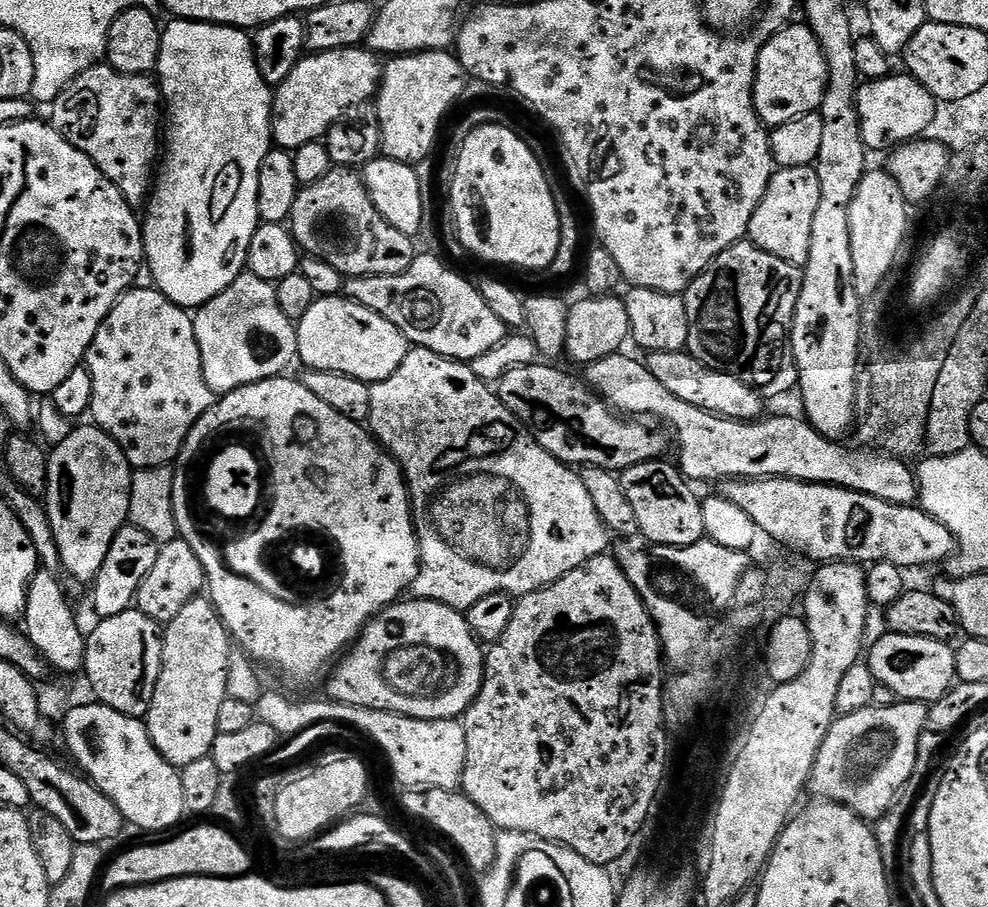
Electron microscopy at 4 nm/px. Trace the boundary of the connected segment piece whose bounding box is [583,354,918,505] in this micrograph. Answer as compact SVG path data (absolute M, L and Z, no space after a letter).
M617 354L608 356L597 364L589 364L583 369L587 387L591 388L609 408L628 418L652 418L657 416L661 425L672 427L671 435L674 444L680 447L678 467L689 481L716 480L723 482L737 478L779 478L782 480L804 480L807 484L833 484L839 488L849 488L851 492L870 494L874 498L882 498L882 502L891 504L915 505L918 500L916 473L907 468L903 459L892 455L881 454L875 450L857 450L843 448L843 443L828 440L818 429L813 428L807 419L795 420L792 416L772 416L753 420L727 420L721 416L710 414L706 410L698 410L698 406L690 406L690 402L682 402L682 398L674 398L654 374L650 374L647 363L635 360L632 356Z

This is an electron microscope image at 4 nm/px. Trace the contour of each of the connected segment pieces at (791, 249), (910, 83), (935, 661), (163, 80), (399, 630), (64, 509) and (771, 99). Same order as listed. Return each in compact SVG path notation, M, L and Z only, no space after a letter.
M794 166L773 171L766 186L766 194L762 202L758 202L754 218L750 218L747 239L766 250L766 254L782 258L782 262L797 266L807 264L810 258L810 234L814 227L814 214L818 211L818 198L822 198L822 186L818 182L815 167Z
M889 74L880 80L870 80L861 83L856 89L856 109L860 115L862 126L862 142L869 153L876 154L883 148L895 149L897 146L909 143L927 133L930 121L934 119L937 101L912 76Z
M889 632L866 652L866 663L874 674L881 689L889 688L893 697L905 700L919 700L932 705L941 700L957 683L956 648L951 643L934 638L918 638L906 634Z
M179 18L169 19L169 24L163 25L160 34L160 57L156 63L155 75L158 77L160 86L160 95L162 97L163 107L166 109L166 131L162 136L162 159L158 164L158 171L154 176L154 187L151 189L150 195L146 201L146 209L148 208L148 217L143 217L142 231L144 234L144 254L146 263L150 270L153 271L153 282L158 291L166 298L170 298L170 302L174 302L179 308L185 310L195 310L201 308L206 302L210 302L210 298L214 298L218 294L222 294L222 290L226 290L226 286L230 286L230 282L234 282L234 278L238 278L241 272L245 271L248 263L248 251L250 250L250 238L254 238L256 233L256 225L260 223L260 215L258 214L258 166L262 162L262 158L266 158L269 148L273 147L272 138L272 98L273 89L264 81L262 74L258 70L258 62L256 55L252 49L252 36L247 31L239 28L229 28L227 24L205 24L202 20L181 20Z
M408 598L403 602L391 604L380 615L374 617L369 624L365 624L364 629L360 631L360 637L335 661L334 667L331 669L331 672L333 671L332 677L328 680L329 693L327 692L327 695L337 704L349 704L355 708L396 712L398 715L409 716L412 719L454 720L463 717L464 711L472 705L474 698L478 698L478 690L484 681L485 655L485 649L482 647L481 641L477 640L476 635L470 630L468 617L463 611L451 608L445 604L439 604L433 600Z
M95 426L73 427L72 433L51 449L46 493L50 530L58 542L61 569L84 586L95 580L106 562L110 542L129 523L133 471L118 442Z
M793 22L762 46L756 63L752 101L760 121L774 129L817 111L827 85L828 63L822 54L822 46L818 46L818 38L814 38L807 23Z

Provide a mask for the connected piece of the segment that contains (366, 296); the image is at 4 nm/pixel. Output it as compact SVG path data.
M417 255L412 265L402 274L349 276L344 282L343 295L358 302L358 306L366 306L366 310L374 310L374 314L382 314L386 322L394 322L409 345L434 350L434 354L442 354L451 360L471 362L481 354L486 354L486 350L498 346L498 342L502 342L510 332L502 318L497 318L494 310L486 306L479 287L475 283L471 284L466 277L459 276L454 269L447 268L436 256Z

